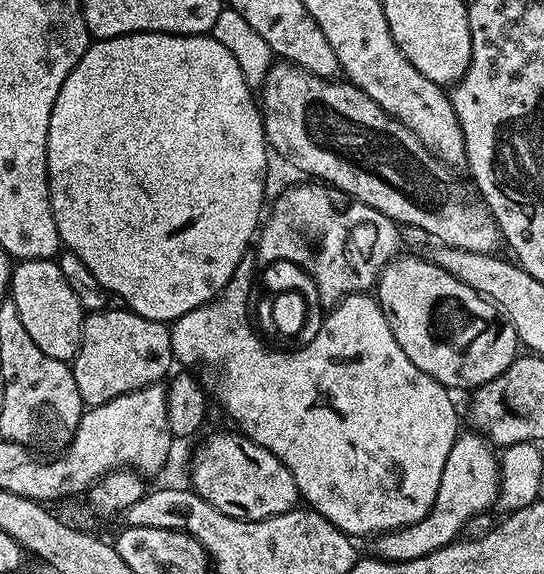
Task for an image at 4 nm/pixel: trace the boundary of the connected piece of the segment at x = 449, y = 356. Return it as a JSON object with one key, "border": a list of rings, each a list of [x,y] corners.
{"border":[[[403,256],[392,257],[383,268],[377,300],[393,339],[409,355],[409,363],[437,379],[448,391],[474,391],[489,379],[497,379],[514,363],[520,348],[519,336],[506,317],[488,297],[465,287],[461,279],[449,275],[434,260]]]}

